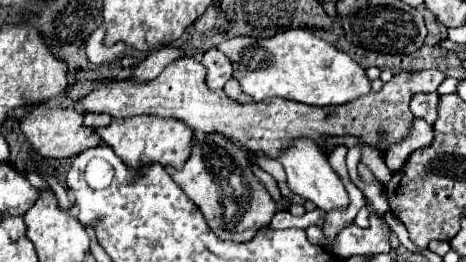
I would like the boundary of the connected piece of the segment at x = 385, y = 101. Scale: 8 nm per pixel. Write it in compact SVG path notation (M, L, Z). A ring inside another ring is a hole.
M185 57L167 65L163 73L153 81L105 81L95 91L75 101L75 109L85 109L89 113L107 113L111 117L133 117L143 113L159 117L177 117L191 129L199 129L203 133L219 131L243 145L245 149L263 151L275 159L279 151L289 147L289 143L297 137L311 137L315 143L321 145L323 135L363 135L363 139L375 145L379 131L387 131L387 145L397 143L407 135L411 127L409 121L413 119L413 115L409 111L409 99L415 93L433 93L443 79L445 75L441 71L403 71L393 75L393 79L385 83L381 91L363 95L351 103L335 107L311 107L281 97L241 105L229 99L223 91L209 91L205 87L205 67L201 67L201 63L193 57Z

